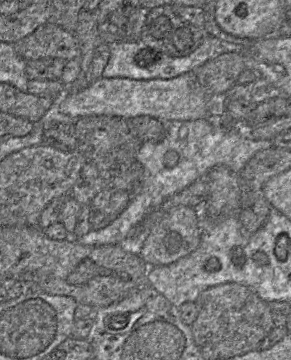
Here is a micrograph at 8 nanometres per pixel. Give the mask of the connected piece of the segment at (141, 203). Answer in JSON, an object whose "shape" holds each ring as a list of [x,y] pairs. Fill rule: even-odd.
{"shape":[[[208,118],[171,121],[162,140],[142,142],[136,160],[144,168],[144,179],[139,190],[131,193],[132,197],[127,207],[106,227],[99,230],[91,229],[85,235],[73,239],[82,245],[130,245],[126,243],[126,238],[131,236],[131,230],[165,199],[205,178],[215,166],[224,165],[239,173],[255,153],[271,147],[274,147],[272,140],[251,139],[243,129],[225,129],[214,125]]]}

